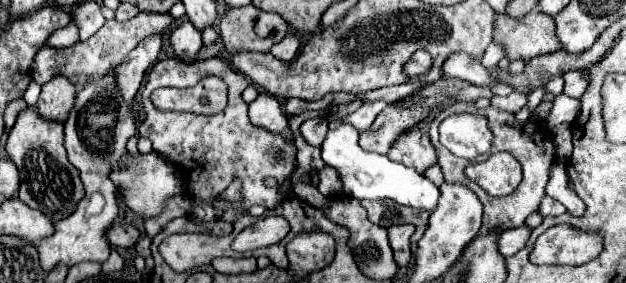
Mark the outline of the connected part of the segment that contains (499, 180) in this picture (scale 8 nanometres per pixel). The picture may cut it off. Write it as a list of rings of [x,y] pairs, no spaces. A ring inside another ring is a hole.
[[[507,152],[491,154],[485,162],[467,166],[465,176],[491,196],[507,196],[523,180],[521,164]]]

